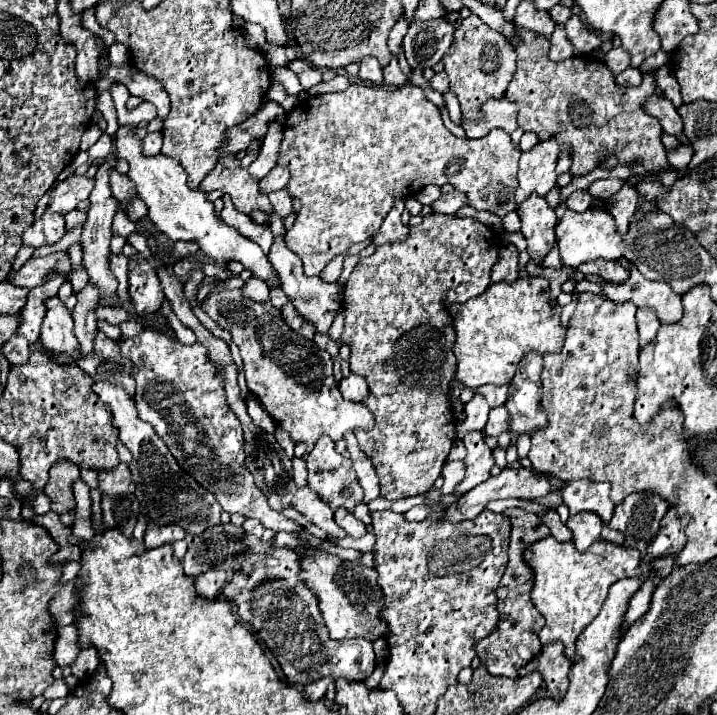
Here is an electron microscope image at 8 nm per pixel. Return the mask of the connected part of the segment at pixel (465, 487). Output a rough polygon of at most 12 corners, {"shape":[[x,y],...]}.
{"shape":[[482,432],[462,438],[466,478],[456,494],[468,492],[490,478],[492,450]]}

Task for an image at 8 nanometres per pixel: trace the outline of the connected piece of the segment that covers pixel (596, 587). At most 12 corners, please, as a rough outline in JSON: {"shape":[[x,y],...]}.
{"shape":[[530,544],[540,642],[574,642],[614,582],[642,574],[636,548]]}

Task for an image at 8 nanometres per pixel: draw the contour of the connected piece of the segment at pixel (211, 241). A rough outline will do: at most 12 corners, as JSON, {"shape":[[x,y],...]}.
{"shape":[[134,124],[116,152],[172,240],[196,240],[212,260],[242,262],[280,286],[262,248],[214,214],[176,158],[144,156]]}

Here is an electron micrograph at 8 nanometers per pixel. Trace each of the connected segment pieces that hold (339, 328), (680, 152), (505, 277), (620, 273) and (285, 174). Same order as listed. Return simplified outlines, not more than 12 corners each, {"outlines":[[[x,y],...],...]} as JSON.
{"outlines":[[[344,312],[336,314],[330,328],[330,338],[341,346],[344,328]],[[680,144],[668,150],[668,164],[680,172],[688,170],[692,146]],[[504,244],[492,268],[492,282],[518,278],[518,250]],[[602,258],[580,264],[582,274],[598,274],[616,284],[628,280],[620,262]],[[274,166],[262,180],[260,190],[286,188],[290,170]]]}

